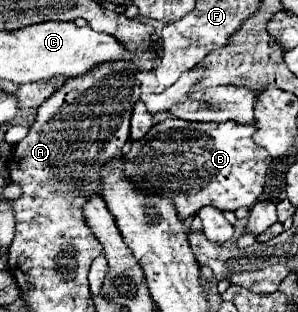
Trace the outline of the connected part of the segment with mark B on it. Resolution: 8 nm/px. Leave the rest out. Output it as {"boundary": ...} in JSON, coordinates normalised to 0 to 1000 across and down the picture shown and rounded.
{"boundary":[[[560,378],[527,391],[480,449],[433,462],[419,481],[419,558],[480,615],[574,635],[607,705],[654,692],[681,660],[721,660],[748,679],[789,679],[809,660],[836,667],[869,641],[909,526],[909,494],[849,455],[849,429],[849,397],[621,391]]]}

